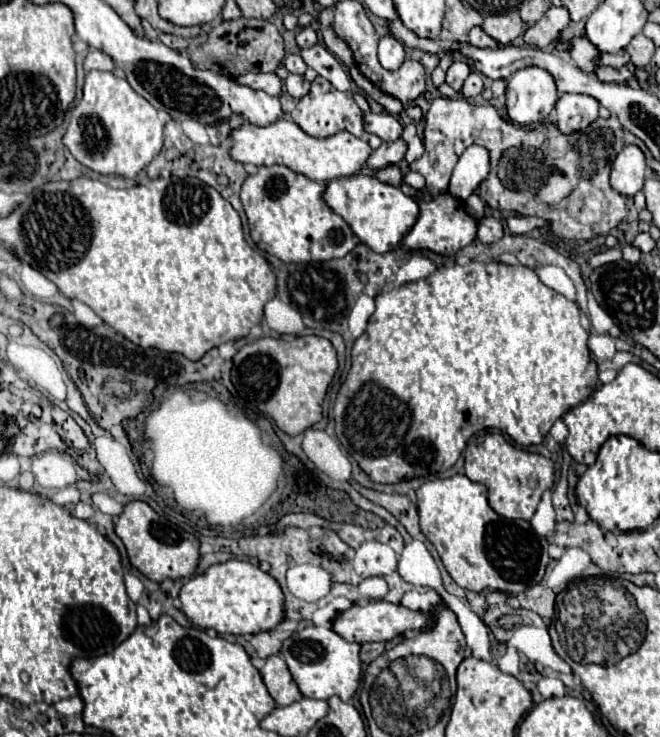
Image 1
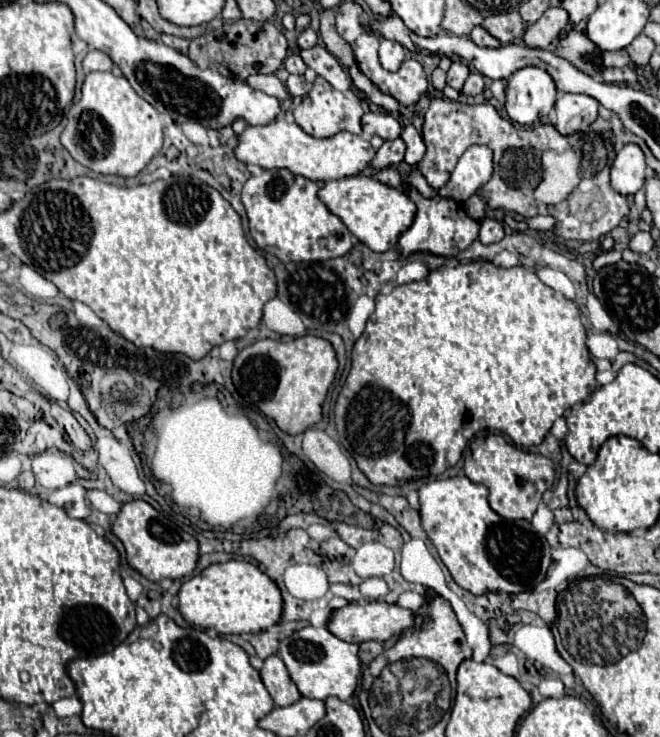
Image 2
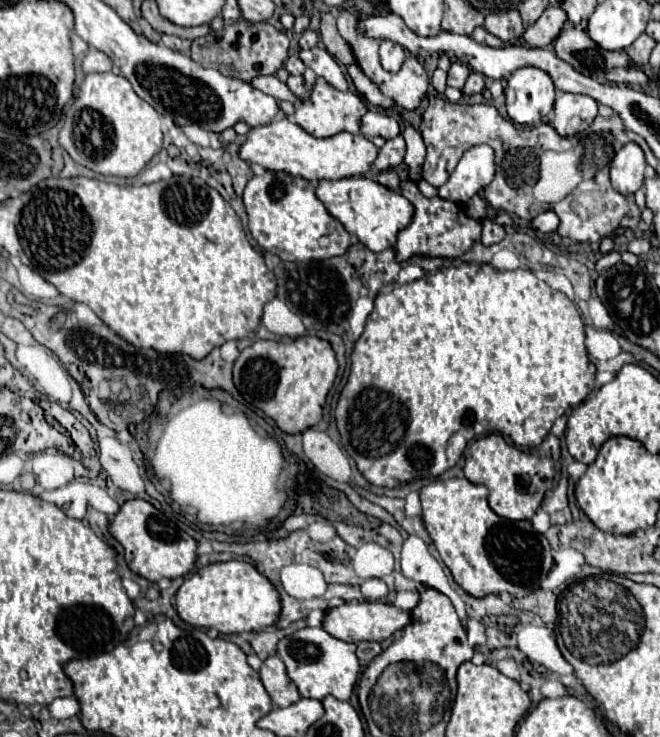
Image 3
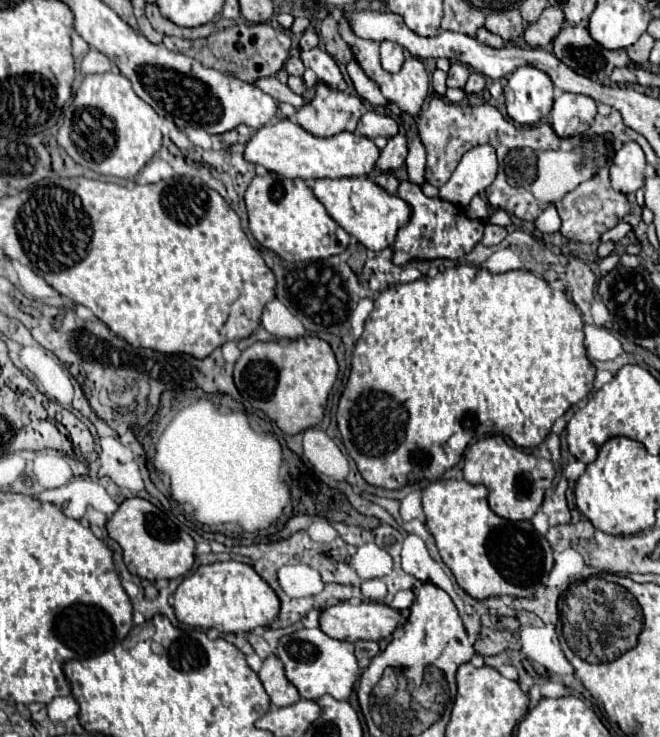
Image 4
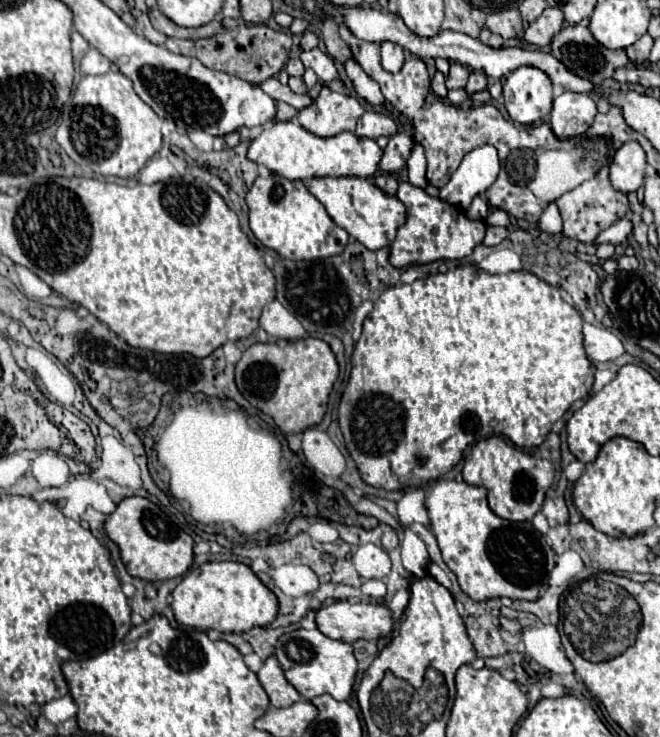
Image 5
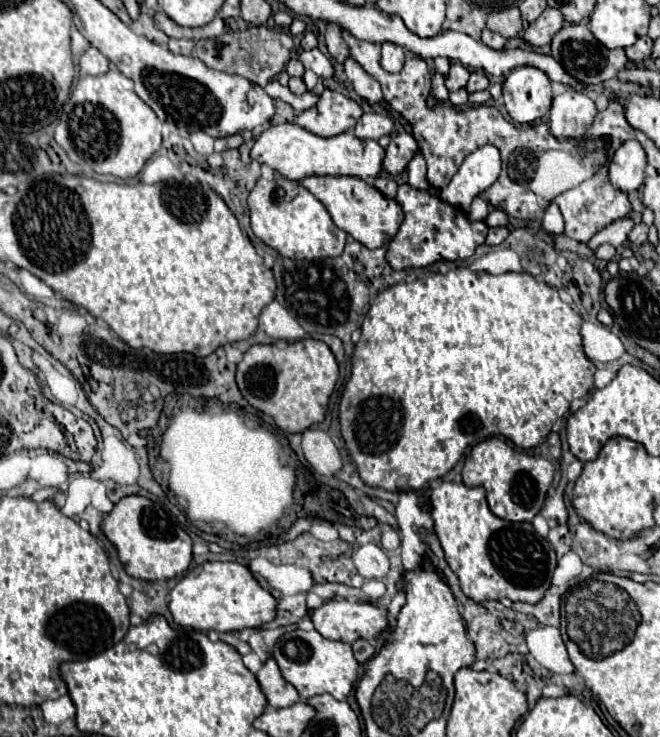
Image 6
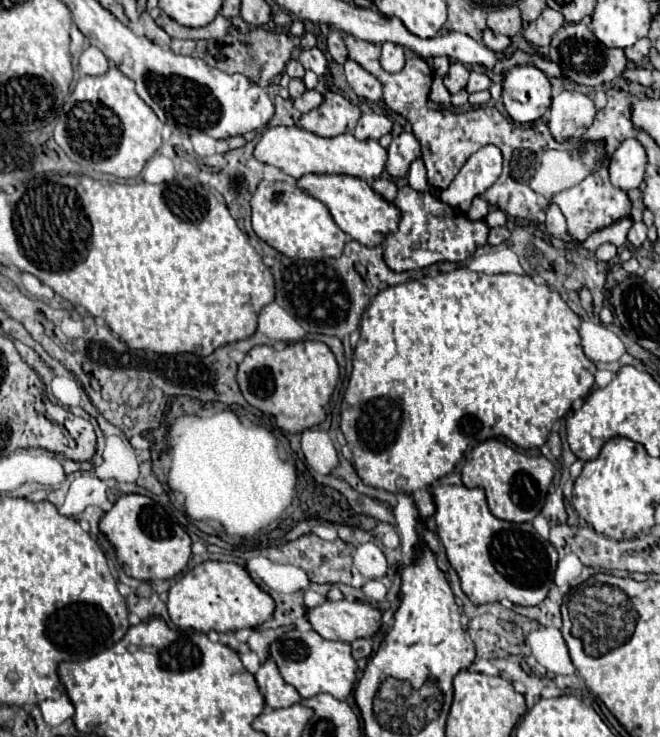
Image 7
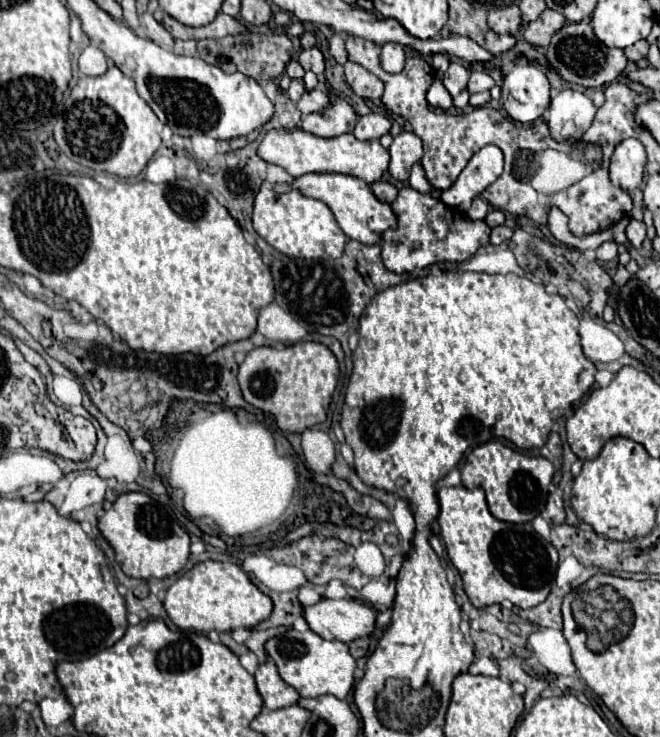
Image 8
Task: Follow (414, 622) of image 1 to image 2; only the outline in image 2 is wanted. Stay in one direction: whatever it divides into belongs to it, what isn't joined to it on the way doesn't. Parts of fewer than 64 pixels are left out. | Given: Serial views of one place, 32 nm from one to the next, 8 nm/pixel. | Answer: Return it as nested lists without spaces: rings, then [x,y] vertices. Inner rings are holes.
[[[352,602],[346,608],[340,608],[332,614],[332,618],[328,620],[328,628],[332,634],[336,634],[338,638],[346,640],[346,642],[368,642],[368,640],[378,640],[384,642],[408,628],[418,628],[424,620],[420,620],[420,614],[400,608],[396,604],[388,604],[388,602]]]

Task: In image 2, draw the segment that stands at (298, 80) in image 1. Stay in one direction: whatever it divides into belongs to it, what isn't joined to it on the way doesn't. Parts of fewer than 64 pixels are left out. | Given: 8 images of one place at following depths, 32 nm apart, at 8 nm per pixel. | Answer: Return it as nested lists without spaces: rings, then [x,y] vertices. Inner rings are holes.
[[[290,74],[288,80],[286,80],[286,88],[288,88],[288,92],[290,92],[290,96],[292,96],[294,100],[300,100],[302,96],[308,94],[308,84],[306,84],[304,76],[294,76],[294,74]]]

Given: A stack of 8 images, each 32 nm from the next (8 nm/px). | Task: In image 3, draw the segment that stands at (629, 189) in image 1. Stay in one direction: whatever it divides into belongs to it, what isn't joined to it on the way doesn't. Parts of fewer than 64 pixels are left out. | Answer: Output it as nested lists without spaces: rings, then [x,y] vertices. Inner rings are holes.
[[[630,142],[614,156],[610,164],[610,181],[612,188],[620,194],[634,194],[644,184],[644,152],[638,144]]]

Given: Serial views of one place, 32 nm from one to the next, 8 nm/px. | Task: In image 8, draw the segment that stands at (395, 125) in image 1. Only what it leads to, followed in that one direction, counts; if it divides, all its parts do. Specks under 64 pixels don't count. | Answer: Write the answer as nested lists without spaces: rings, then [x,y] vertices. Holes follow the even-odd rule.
[[[366,114],[366,116],[360,116],[356,128],[354,128],[354,136],[358,140],[372,140],[372,138],[380,138],[384,134],[388,134],[392,128],[390,120],[382,114]]]

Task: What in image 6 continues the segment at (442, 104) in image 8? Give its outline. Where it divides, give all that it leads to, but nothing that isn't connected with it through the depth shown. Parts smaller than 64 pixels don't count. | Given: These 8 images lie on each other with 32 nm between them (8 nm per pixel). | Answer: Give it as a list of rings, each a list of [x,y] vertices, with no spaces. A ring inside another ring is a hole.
[[[438,72],[432,78],[432,94],[438,102],[448,102],[448,90],[444,86],[444,76],[438,74]]]

